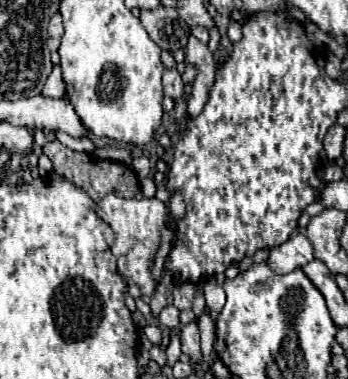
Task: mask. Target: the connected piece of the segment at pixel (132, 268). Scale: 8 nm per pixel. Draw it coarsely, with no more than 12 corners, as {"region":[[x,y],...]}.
{"region":[[105,196],[97,216],[115,232],[117,268],[153,296],[167,226],[157,198]]}

